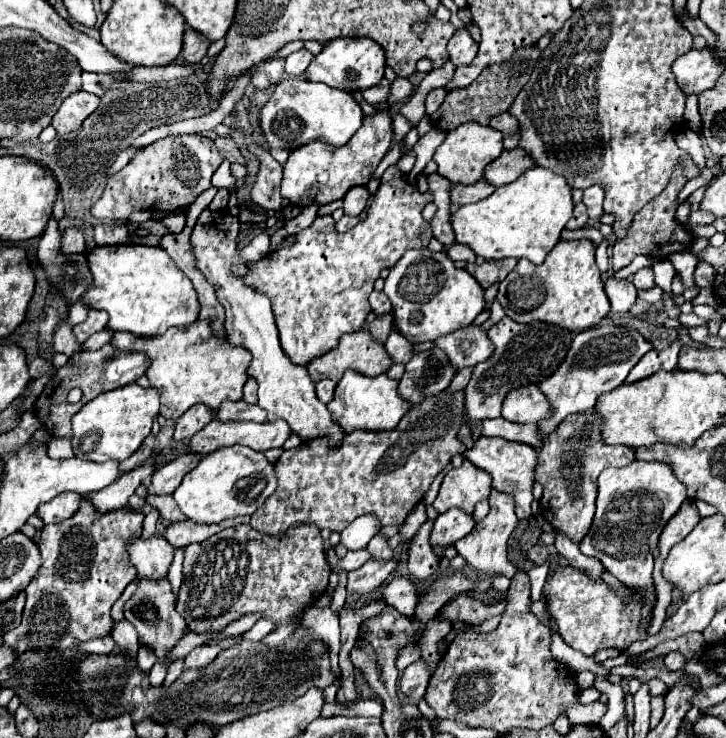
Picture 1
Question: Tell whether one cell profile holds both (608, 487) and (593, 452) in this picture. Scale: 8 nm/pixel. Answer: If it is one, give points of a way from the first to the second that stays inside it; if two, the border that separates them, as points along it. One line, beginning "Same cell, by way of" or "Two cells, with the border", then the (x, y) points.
Two cells, with the border (578, 543), (581, 542), (583, 536), (588, 534), (596, 512), (598, 477), (601, 475), (601, 472), (608, 467), (625, 467), (636, 459)

